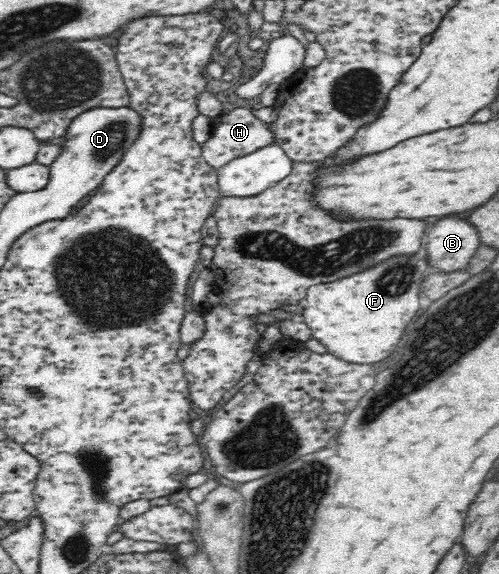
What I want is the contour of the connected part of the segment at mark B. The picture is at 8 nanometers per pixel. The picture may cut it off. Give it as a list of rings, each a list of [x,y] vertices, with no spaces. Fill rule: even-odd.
[[[457,216],[435,221],[427,231],[427,238],[429,269],[445,274],[465,269],[481,246],[476,228]]]

